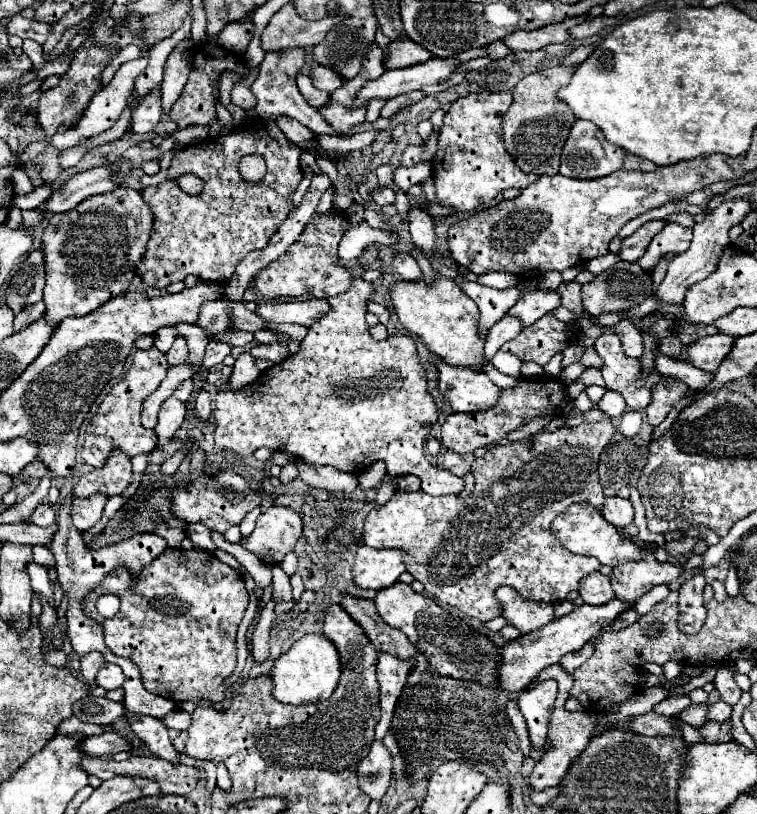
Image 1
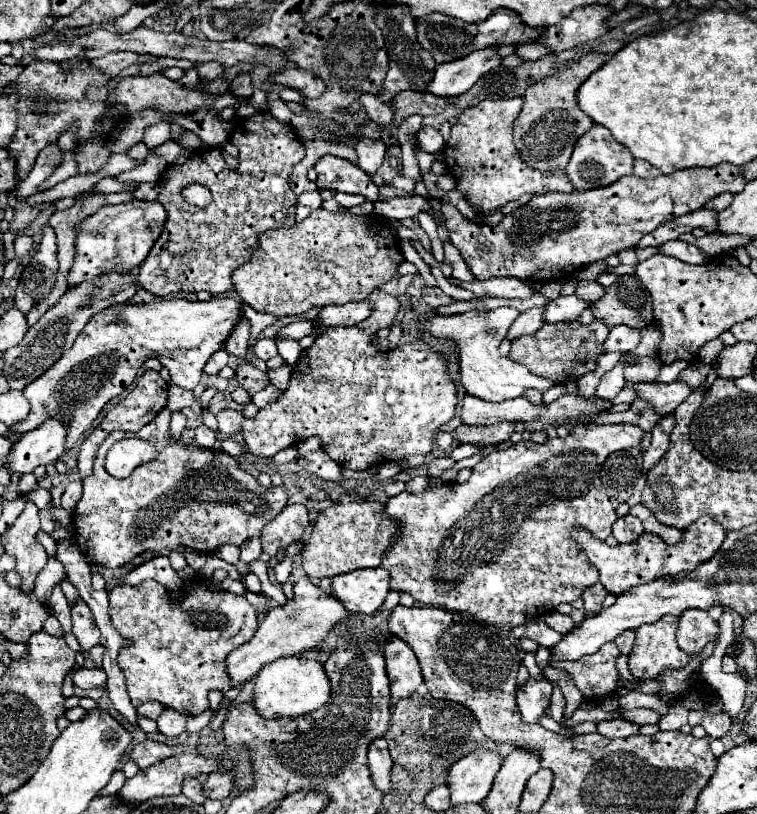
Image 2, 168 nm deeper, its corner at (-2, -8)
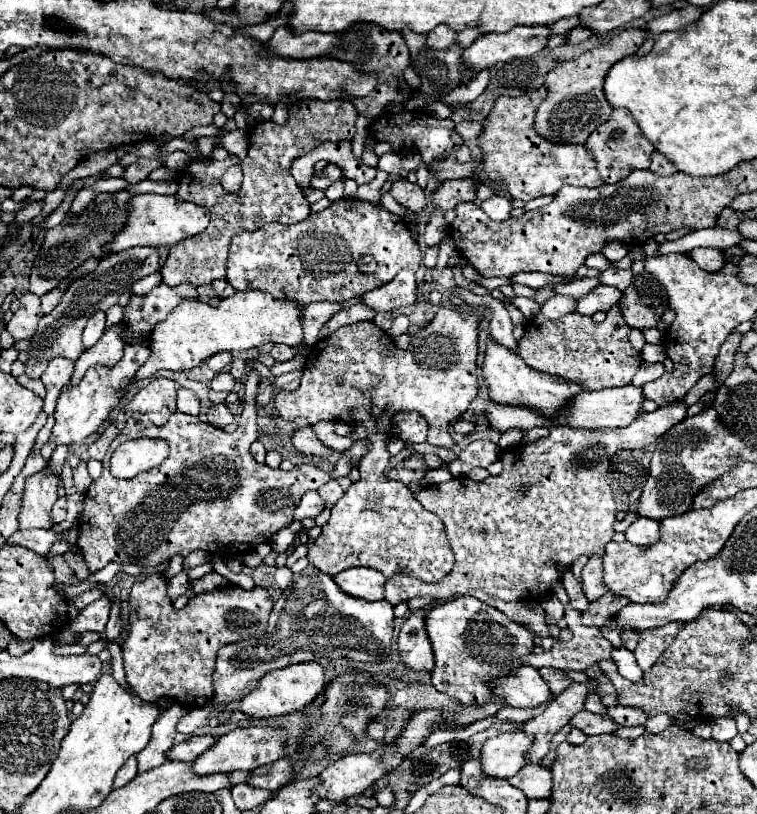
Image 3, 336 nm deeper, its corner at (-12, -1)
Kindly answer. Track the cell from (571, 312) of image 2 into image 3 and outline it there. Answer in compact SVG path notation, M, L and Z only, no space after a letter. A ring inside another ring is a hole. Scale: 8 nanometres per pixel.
M598 286L590 294L582 296L578 300L576 312L582 316L592 316L594 312L608 312L612 306L616 306L622 298L622 292L614 286Z

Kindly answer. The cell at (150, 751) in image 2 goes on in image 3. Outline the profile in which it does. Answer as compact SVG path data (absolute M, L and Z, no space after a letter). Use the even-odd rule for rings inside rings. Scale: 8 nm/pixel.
M192 736L186 742L180 742L180 744L172 746L172 750L168 750L166 758L168 760L192 762L202 754L202 750L208 750L208 746L212 746L212 742L216 742L214 736Z

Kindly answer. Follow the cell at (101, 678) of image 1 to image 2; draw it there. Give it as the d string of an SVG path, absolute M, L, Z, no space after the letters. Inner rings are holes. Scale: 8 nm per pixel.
M82 669L74 671L74 685L82 689L104 689L106 687L106 673L102 669Z

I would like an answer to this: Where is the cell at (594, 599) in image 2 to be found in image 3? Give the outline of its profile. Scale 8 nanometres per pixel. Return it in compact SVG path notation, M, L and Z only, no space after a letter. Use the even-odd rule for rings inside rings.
M600 556L588 560L588 564L584 566L580 574L580 580L582 580L582 590L590 602L608 592L608 588L602 584L602 558Z

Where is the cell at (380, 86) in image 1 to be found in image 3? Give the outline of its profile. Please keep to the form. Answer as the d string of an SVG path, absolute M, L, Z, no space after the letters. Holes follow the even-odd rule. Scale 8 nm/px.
M514 26L504 34L478 36L464 50L464 66L478 74L498 62L534 56L548 44L550 36L552 30L548 26Z

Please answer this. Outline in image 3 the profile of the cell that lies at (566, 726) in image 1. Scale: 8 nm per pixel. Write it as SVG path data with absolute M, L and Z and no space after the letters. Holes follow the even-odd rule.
M528 764L524 770L508 778L508 784L520 788L526 798L548 798L552 792L552 774L538 764Z

